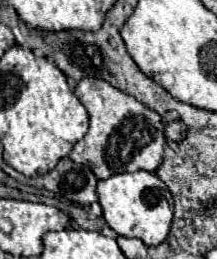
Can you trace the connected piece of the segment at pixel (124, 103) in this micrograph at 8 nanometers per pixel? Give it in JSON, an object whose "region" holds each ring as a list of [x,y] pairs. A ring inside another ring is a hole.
{"region":[[[82,78],[76,86],[76,96],[84,104],[90,116],[90,128],[86,136],[74,144],[70,158],[74,162],[86,164],[90,170],[94,166],[96,178],[108,178],[120,172],[148,170],[154,172],[164,160],[164,124],[158,112],[150,110],[134,96],[114,88],[102,78]]]}

